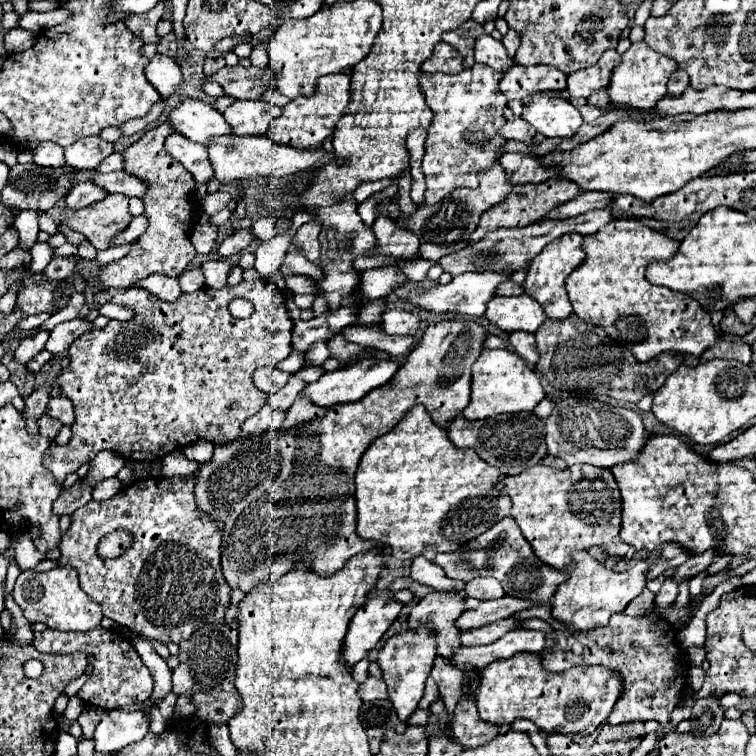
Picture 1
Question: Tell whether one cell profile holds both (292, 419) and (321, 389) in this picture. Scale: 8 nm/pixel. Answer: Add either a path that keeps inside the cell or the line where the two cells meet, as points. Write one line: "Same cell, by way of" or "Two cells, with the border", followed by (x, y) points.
Two cells, with the border (299, 395), (303, 397), (308, 397), (308, 400), (311, 400), (314, 404), (317, 404), (318, 406), (327, 409)

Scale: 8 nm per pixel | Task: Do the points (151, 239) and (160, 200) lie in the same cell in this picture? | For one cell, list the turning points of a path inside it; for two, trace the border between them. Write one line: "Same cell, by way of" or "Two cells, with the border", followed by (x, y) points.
Same cell, by way of (161, 220)

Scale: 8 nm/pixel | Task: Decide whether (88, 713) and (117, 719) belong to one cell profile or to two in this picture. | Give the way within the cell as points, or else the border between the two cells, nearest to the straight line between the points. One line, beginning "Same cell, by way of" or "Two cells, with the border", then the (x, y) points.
Two cells, with the border (93, 738), (96, 726), (100, 723), (101, 717), (103, 716), (103, 713), (105, 711)

